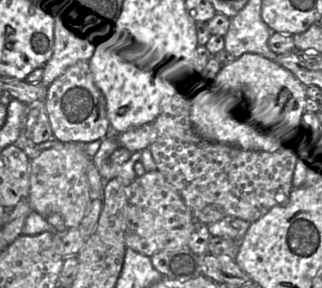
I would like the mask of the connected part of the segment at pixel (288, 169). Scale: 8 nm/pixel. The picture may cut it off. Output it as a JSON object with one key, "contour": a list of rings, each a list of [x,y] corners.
{"contour":[[[181,93],[153,122],[157,136],[149,148],[157,169],[180,194],[192,212],[210,204],[221,205],[228,216],[255,222],[272,207],[286,203],[294,189],[299,146],[291,141],[284,148],[255,151],[205,138],[195,121],[196,94]]]}

